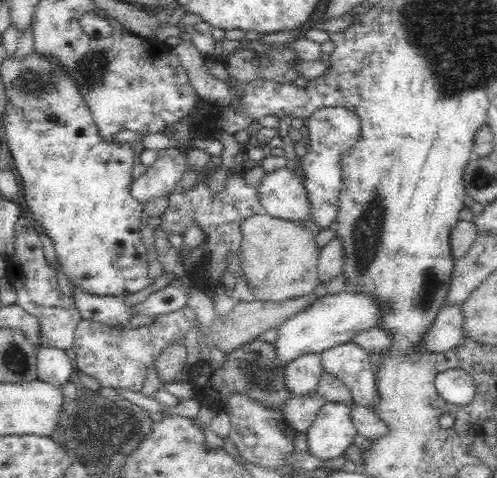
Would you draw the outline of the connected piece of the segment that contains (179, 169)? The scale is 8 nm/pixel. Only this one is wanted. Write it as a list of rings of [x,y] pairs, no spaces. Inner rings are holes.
[[[166,148],[158,152],[154,164],[147,167],[144,174],[131,184],[131,195],[142,204],[154,196],[169,195],[177,190],[187,165],[186,154],[178,148]]]

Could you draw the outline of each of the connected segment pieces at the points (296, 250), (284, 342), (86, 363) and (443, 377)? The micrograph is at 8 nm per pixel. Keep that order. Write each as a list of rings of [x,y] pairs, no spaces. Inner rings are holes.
[[[261,213],[244,220],[240,231],[242,238],[238,255],[241,269],[256,300],[274,302],[313,292],[319,284],[317,262],[321,249],[311,225]]]
[[[348,290],[333,295],[328,293],[278,327],[278,336],[272,342],[277,360],[281,368],[286,368],[292,360],[298,360],[300,356],[321,354],[327,348],[352,340],[358,332],[378,327],[380,316],[382,309],[378,305],[378,299],[368,293]]]
[[[187,306],[168,314],[157,315],[153,323],[137,328],[120,329],[93,320],[81,319],[74,330],[72,344],[72,349],[76,352],[74,361],[76,372],[96,378],[102,387],[140,392],[148,368],[161,356],[162,350],[176,340],[183,340],[196,320],[196,313]]]
[[[462,369],[443,370],[435,378],[440,396],[450,405],[468,405],[475,403],[477,387],[470,373]]]

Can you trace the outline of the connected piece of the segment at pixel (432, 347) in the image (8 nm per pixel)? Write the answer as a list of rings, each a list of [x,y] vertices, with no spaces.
[[[461,304],[443,306],[421,338],[421,348],[428,352],[446,352],[463,343]]]

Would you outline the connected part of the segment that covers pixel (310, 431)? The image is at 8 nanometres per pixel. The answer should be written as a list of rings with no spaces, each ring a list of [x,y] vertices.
[[[327,402],[307,428],[308,453],[322,460],[342,456],[354,442],[356,427],[350,417],[350,403]]]

